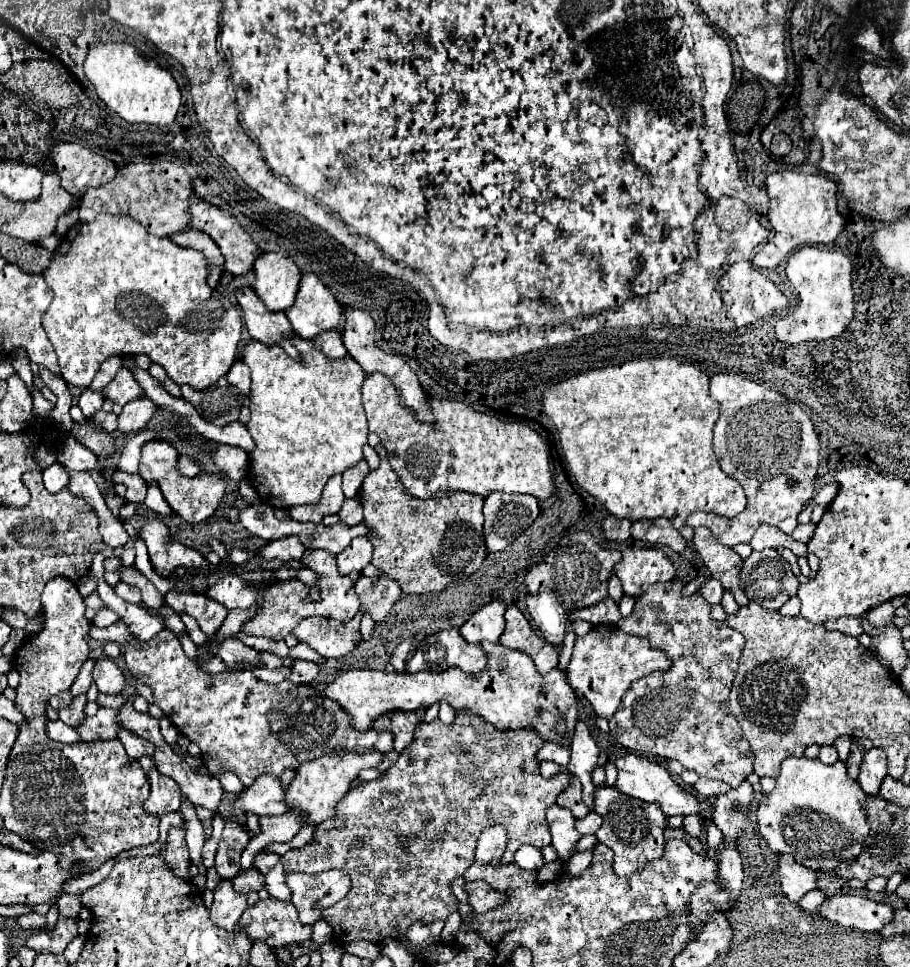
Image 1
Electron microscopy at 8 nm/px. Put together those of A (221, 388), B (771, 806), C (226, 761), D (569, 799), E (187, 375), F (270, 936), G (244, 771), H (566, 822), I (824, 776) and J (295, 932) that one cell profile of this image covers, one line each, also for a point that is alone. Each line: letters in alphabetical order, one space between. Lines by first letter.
A
B I
C G
D
E
F J
H

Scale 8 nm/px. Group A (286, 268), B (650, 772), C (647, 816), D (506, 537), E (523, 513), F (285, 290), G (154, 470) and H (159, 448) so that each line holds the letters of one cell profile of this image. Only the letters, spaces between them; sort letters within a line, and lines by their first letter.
A F
B
C
D E
G H

